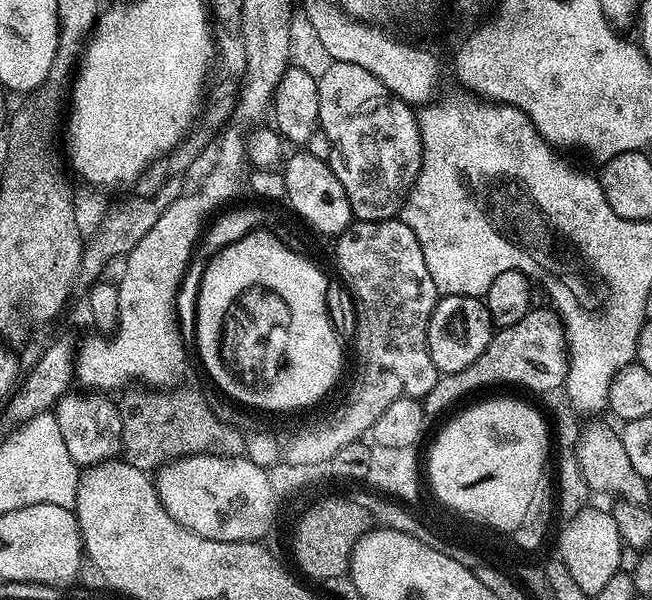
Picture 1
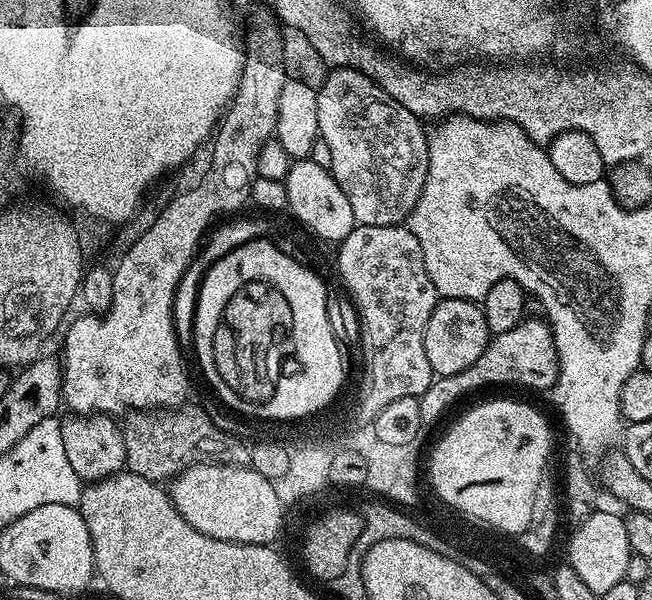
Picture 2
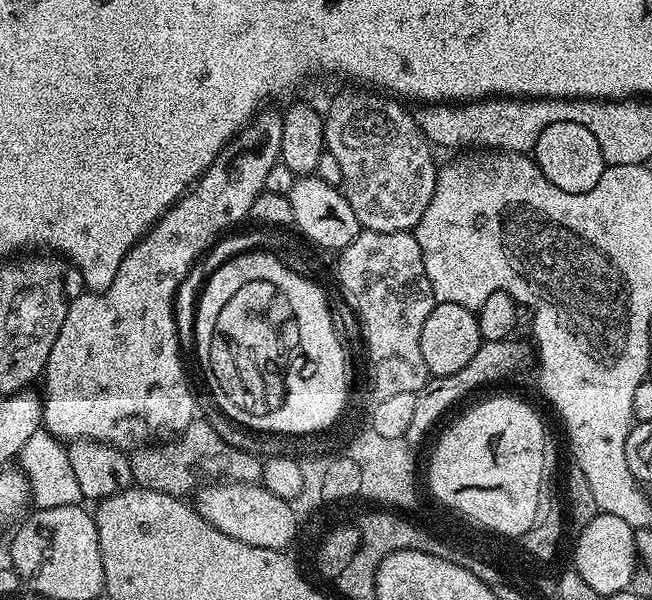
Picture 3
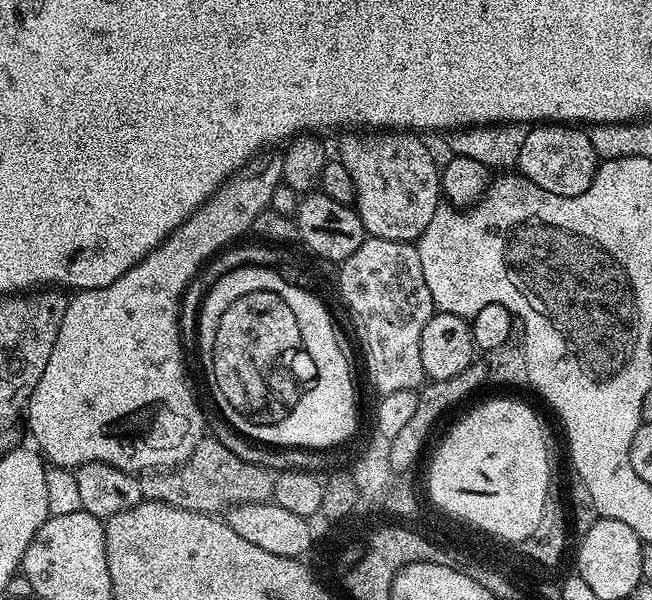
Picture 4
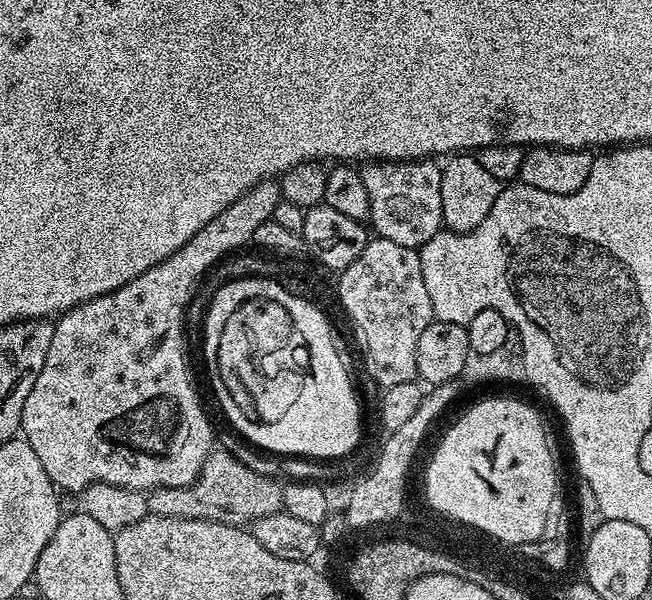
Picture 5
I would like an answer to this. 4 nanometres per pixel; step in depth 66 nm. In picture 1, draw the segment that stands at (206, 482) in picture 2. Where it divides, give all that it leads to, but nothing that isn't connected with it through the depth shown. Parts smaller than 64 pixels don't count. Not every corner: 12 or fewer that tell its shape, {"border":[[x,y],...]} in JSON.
{"border":[[193,454],[154,476],[170,518],[214,542],[260,542],[265,469]]}

